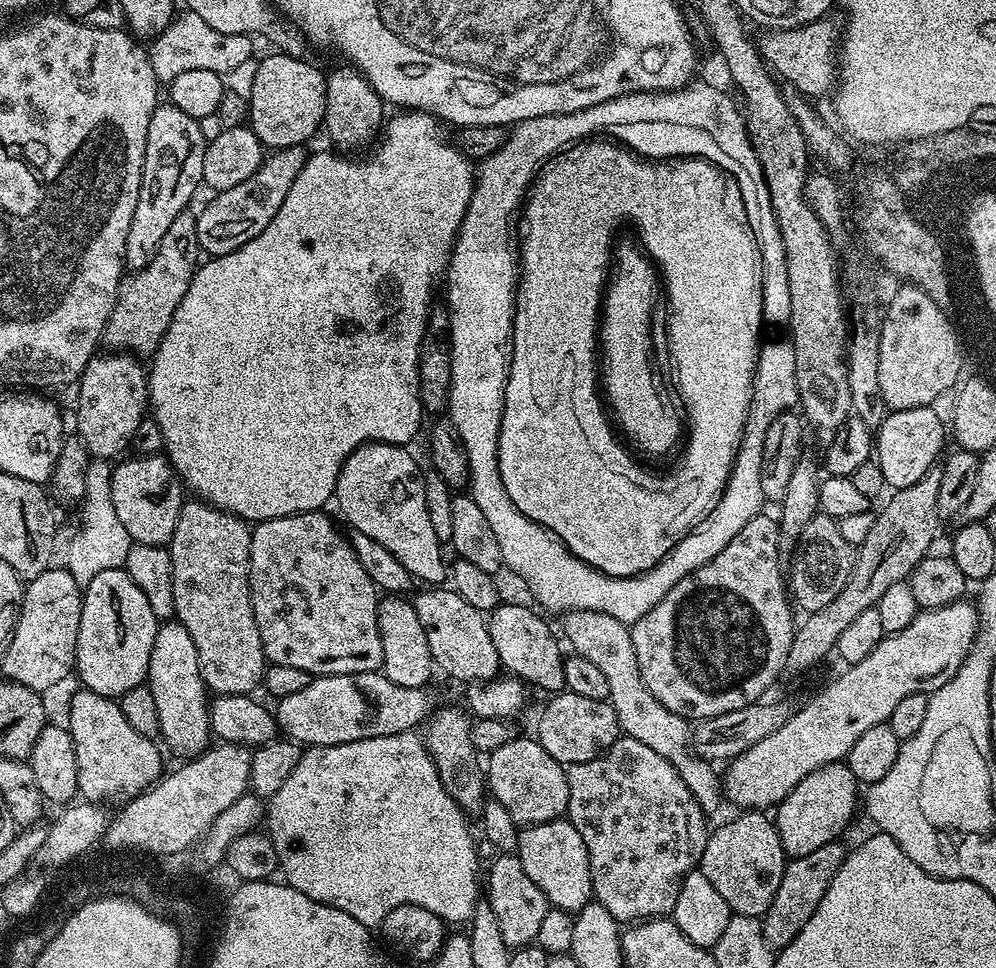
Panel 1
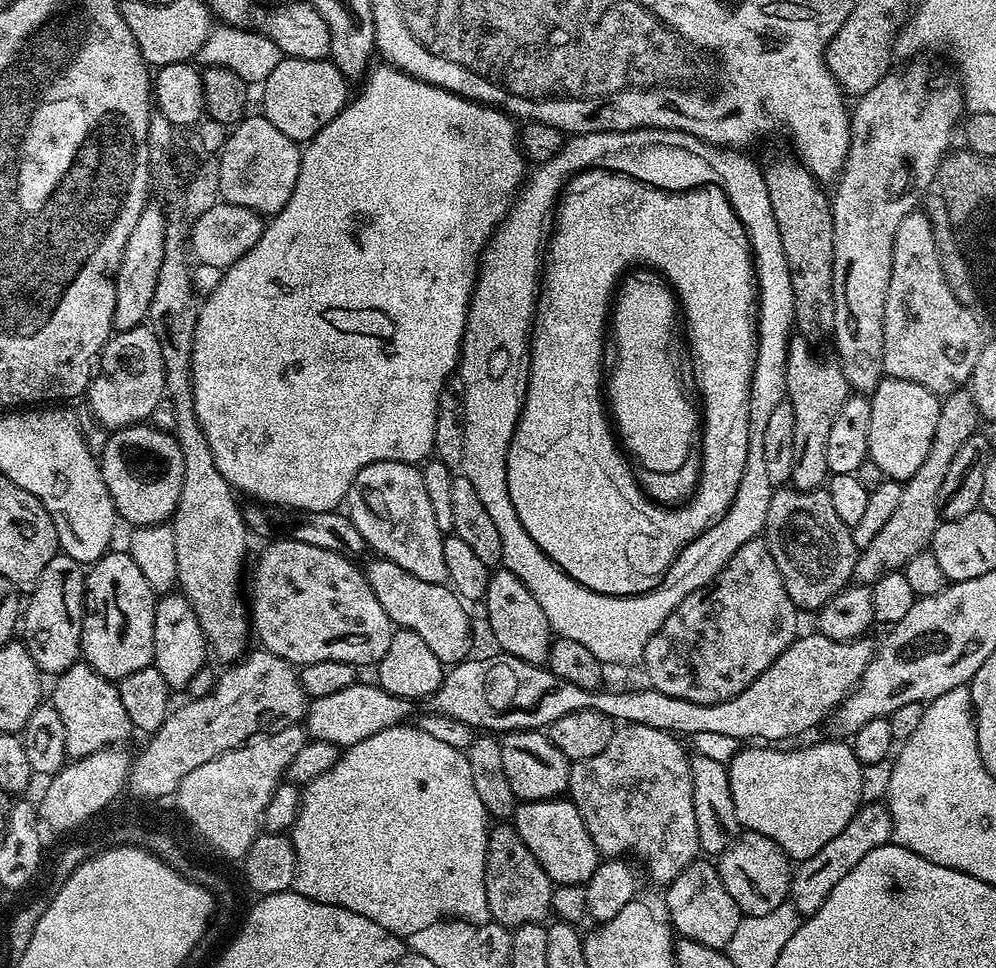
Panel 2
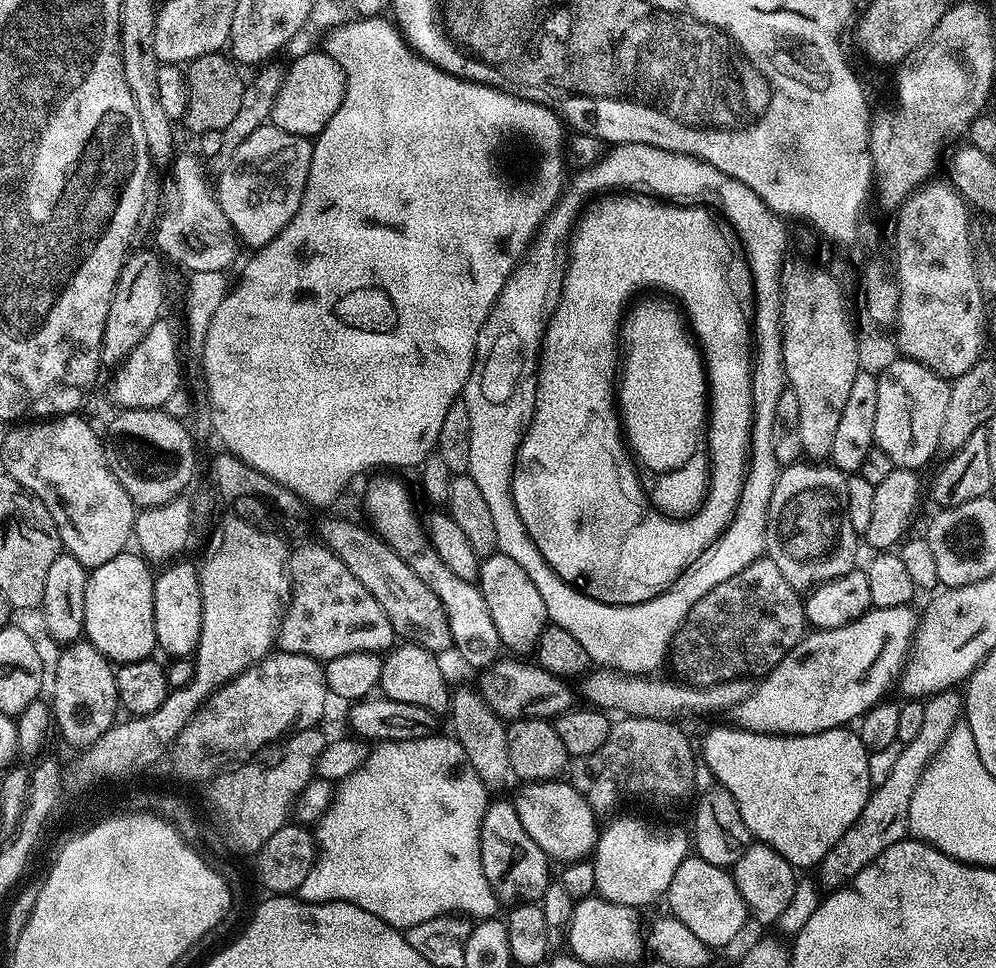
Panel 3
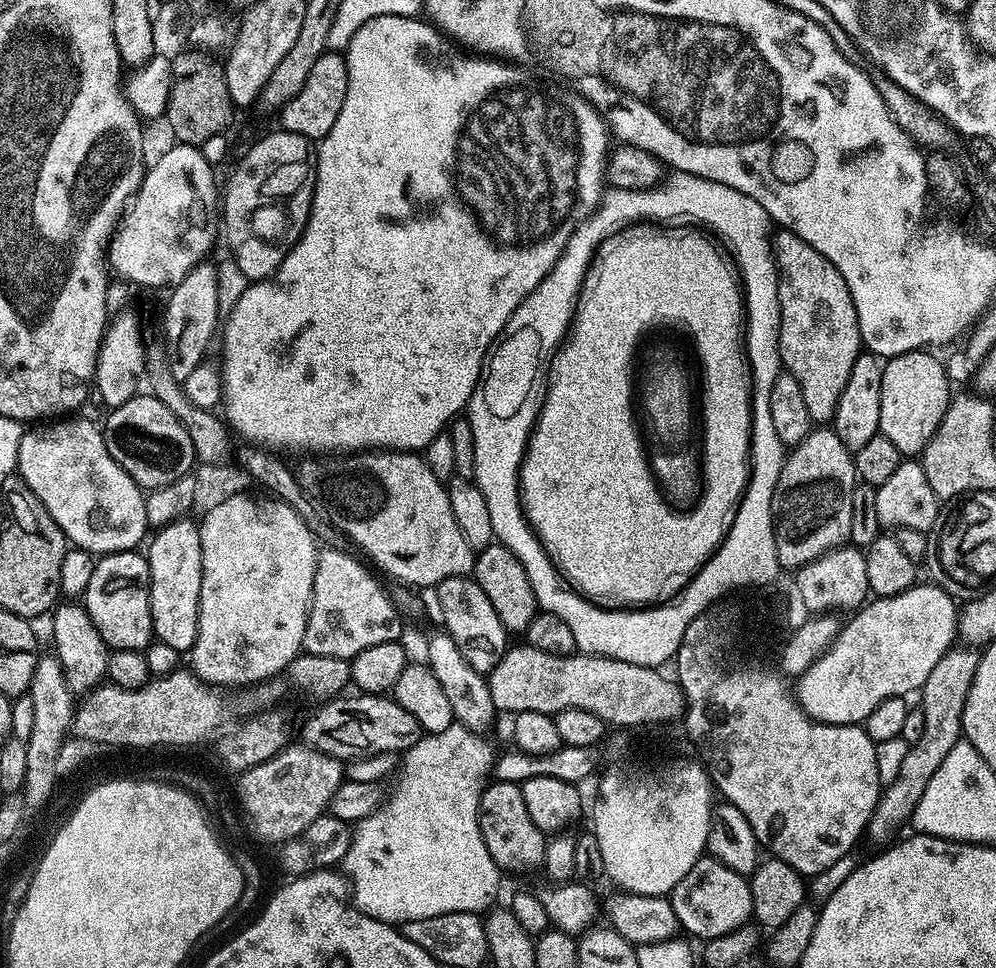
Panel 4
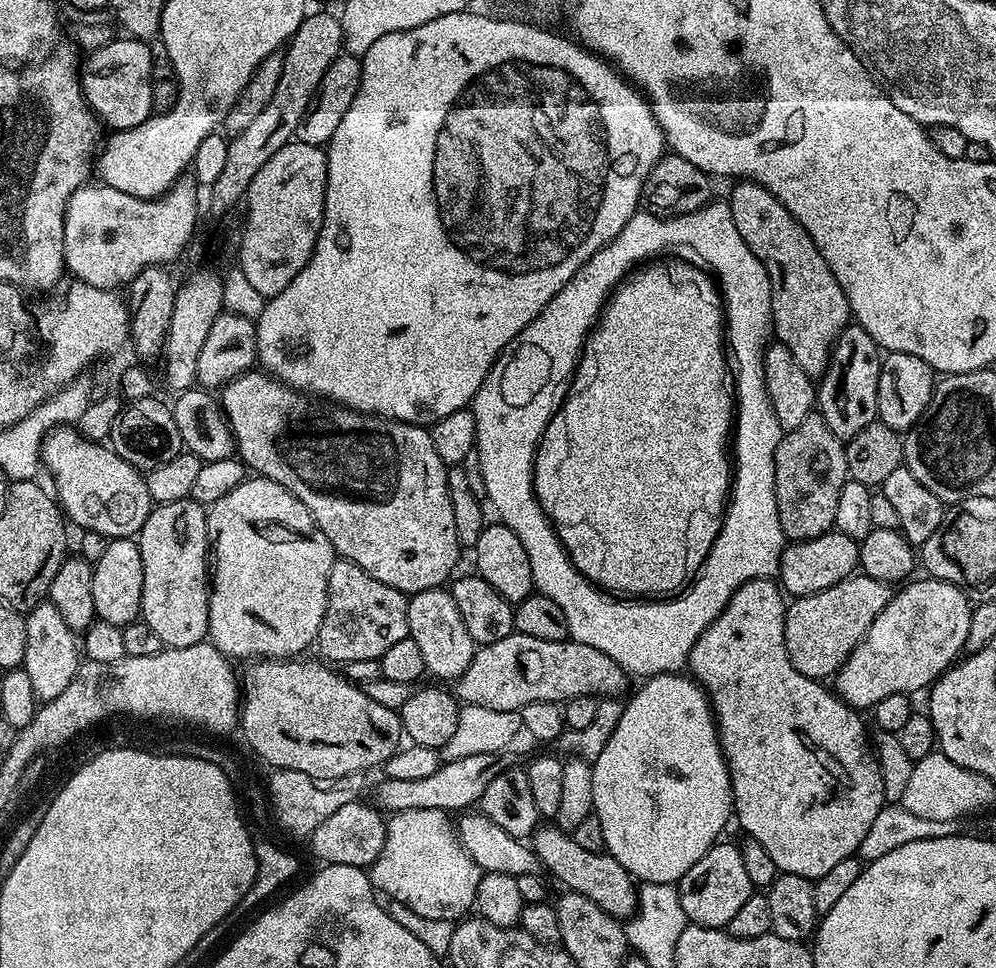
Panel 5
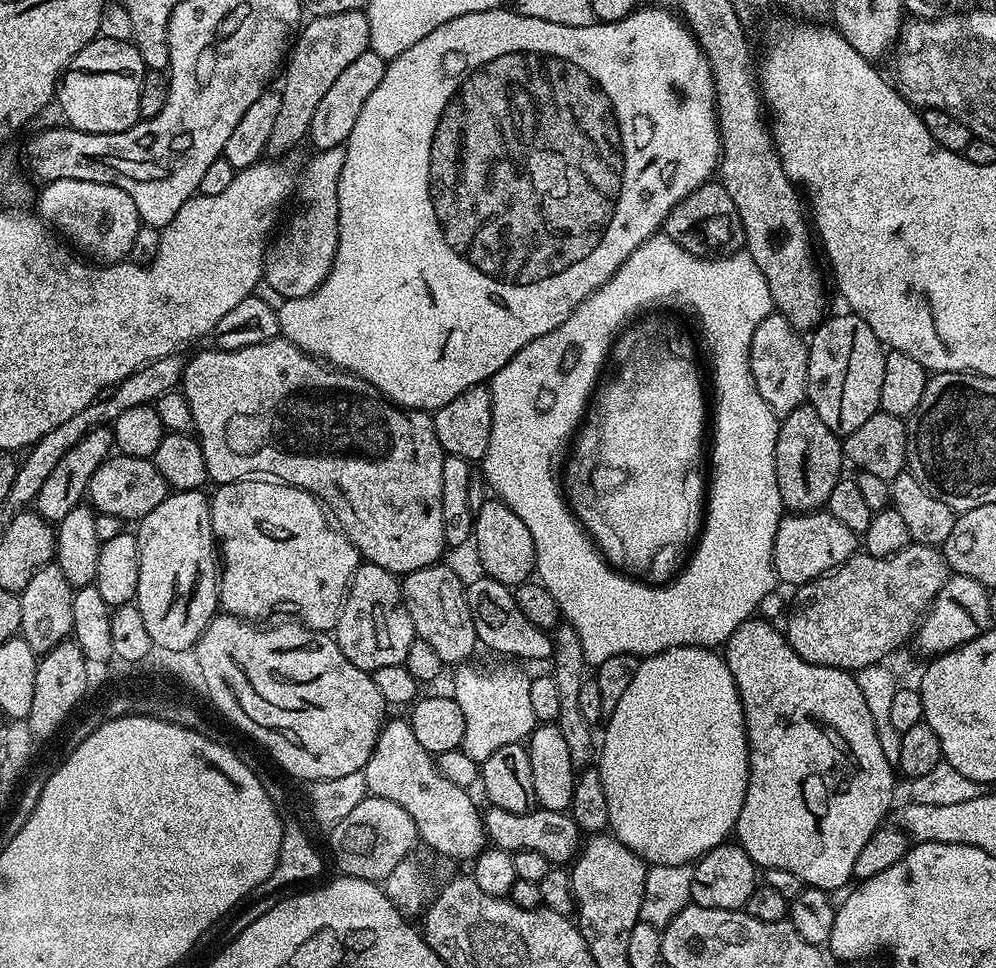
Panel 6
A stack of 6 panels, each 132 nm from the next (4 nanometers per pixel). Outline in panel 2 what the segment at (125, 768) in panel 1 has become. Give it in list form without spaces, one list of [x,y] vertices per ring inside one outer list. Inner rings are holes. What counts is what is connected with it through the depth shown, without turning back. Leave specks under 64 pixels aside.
[[[77,662],[55,677],[56,685],[50,688],[50,702],[62,717],[66,730],[66,750],[69,757],[89,756],[101,746],[120,746],[134,729],[122,706],[119,687],[98,674],[90,665]]]

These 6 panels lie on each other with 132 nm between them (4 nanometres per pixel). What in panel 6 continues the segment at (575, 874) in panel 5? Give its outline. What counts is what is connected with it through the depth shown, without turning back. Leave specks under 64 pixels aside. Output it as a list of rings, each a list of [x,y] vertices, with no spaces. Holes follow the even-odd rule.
[[[488,806],[483,809],[482,815],[485,837],[503,852],[538,850],[540,854],[546,854],[549,865],[564,866],[577,855],[582,844],[581,833],[568,812],[546,810],[537,806],[531,812],[510,814],[510,810]]]

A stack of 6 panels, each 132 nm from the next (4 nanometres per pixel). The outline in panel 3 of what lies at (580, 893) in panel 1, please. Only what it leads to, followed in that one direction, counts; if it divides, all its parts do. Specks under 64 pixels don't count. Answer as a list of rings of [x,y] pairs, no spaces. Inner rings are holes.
[[[567,779],[524,782],[515,792],[516,796],[511,797],[511,802],[518,810],[522,830],[526,830],[526,834],[530,834],[530,838],[542,846],[549,861],[571,862],[593,855],[596,840],[600,837],[600,828],[596,824],[597,809],[589,806],[586,798],[578,794],[578,790]]]

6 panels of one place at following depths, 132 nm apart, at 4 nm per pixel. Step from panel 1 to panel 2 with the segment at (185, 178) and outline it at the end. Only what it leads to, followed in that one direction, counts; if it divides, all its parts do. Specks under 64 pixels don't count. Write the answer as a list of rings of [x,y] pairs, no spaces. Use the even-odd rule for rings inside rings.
[[[149,202],[144,205],[142,214],[134,230],[130,230],[130,238],[122,250],[122,262],[116,271],[116,305],[112,315],[112,327],[116,332],[141,327],[148,318],[150,302],[154,298],[154,286],[158,286],[158,270],[162,270],[164,261],[168,225],[165,209],[157,204]]]

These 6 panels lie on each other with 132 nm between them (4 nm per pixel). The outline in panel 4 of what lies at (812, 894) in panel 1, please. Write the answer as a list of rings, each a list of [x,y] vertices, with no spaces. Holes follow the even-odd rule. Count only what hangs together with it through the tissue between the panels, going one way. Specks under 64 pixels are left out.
[[[953,646],[948,649],[942,658],[938,658],[934,670],[930,670],[930,678],[926,678],[924,687],[918,693],[918,707],[924,712],[926,726],[922,729],[922,738],[907,749],[908,753],[900,760],[900,769],[892,780],[892,785],[885,787],[880,794],[880,801],[872,821],[868,823],[867,831],[873,832],[878,839],[887,841],[895,837],[903,824],[907,825],[912,819],[912,811],[918,806],[922,796],[922,790],[926,790],[926,782],[938,770],[942,764],[942,758],[954,750],[954,746],[962,738],[960,719],[962,710],[966,704],[966,694],[970,692],[970,686],[974,682],[974,674],[978,670],[980,652],[975,647],[965,646],[959,648]]]

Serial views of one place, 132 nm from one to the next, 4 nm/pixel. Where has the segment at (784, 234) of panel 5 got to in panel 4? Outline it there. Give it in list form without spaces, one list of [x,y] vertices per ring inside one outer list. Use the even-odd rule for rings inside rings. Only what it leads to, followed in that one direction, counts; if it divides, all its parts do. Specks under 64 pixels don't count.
[[[777,231],[771,237],[772,256],[776,260],[778,274],[778,306],[780,307],[780,363],[783,371],[794,374],[798,378],[798,386],[802,389],[806,410],[810,411],[813,423],[829,423],[836,415],[837,398],[846,386],[846,378],[854,368],[854,362],[861,354],[862,341],[858,314],[854,310],[854,302],[850,298],[850,290],[838,274],[838,270],[814,246],[802,242],[798,234]]]

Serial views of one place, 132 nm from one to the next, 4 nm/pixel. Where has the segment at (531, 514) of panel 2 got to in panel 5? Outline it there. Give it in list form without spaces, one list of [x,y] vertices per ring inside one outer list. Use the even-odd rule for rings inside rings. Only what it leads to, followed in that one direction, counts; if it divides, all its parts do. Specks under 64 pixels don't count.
[[[680,264],[676,272],[667,272],[654,265],[637,267],[616,285],[609,296],[596,327],[584,341],[584,351],[576,364],[566,395],[558,410],[553,412],[552,421],[546,426],[540,445],[536,447],[532,471],[538,502],[579,572],[598,588],[633,602],[672,598],[691,585],[724,525],[726,505],[730,499],[730,433],[734,428],[734,388],[730,383],[730,360],[726,355],[726,317],[720,290],[717,281],[703,267],[691,268],[688,264]],[[688,408],[696,408],[696,424],[692,424],[692,412],[688,412]],[[620,448],[708,448],[708,456],[702,456],[702,482],[690,482],[690,490],[662,490],[662,482],[652,484],[628,480],[628,476],[622,476],[626,470],[622,470],[624,462],[620,460]]]

